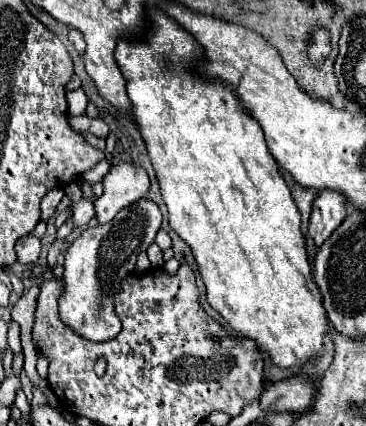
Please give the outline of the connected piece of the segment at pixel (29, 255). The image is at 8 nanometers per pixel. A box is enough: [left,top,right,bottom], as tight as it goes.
[16,235,40,265]

